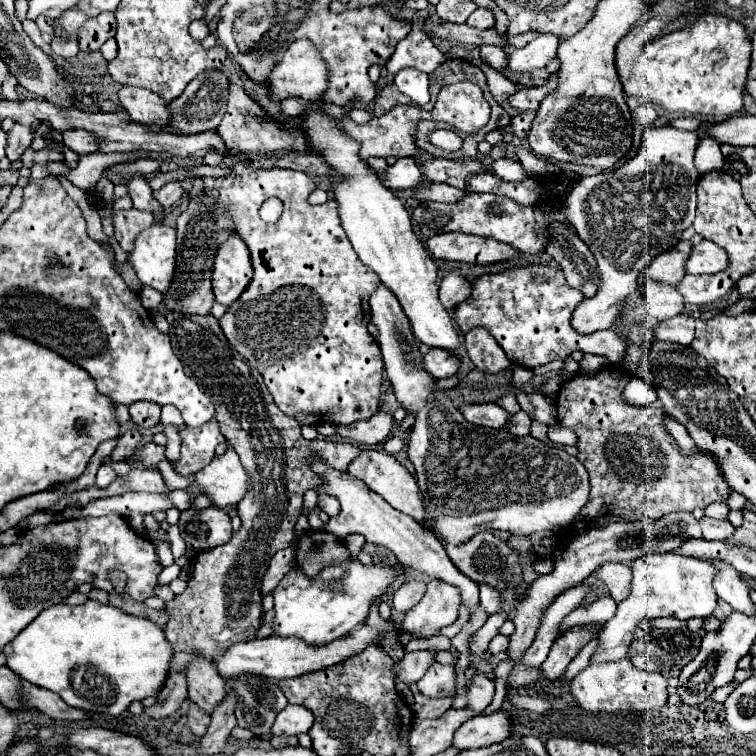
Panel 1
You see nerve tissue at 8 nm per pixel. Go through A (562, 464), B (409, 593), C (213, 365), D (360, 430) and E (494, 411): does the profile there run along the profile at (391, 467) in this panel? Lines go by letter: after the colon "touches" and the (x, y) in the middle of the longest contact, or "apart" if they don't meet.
A: touches (420, 499)
B: apart
C: touches (353, 459)
D: touches (371, 447)
E: apart

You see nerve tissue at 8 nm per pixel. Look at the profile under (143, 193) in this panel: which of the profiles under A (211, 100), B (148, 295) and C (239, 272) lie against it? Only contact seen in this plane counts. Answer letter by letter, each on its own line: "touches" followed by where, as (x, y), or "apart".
A: apart
B: apart
C: apart

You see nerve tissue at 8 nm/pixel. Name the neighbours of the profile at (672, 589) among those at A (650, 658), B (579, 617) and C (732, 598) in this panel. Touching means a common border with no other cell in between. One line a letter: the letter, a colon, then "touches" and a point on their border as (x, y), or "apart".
A: touches (628, 648)
B: touches (612, 617)
C: touches (713, 579)

